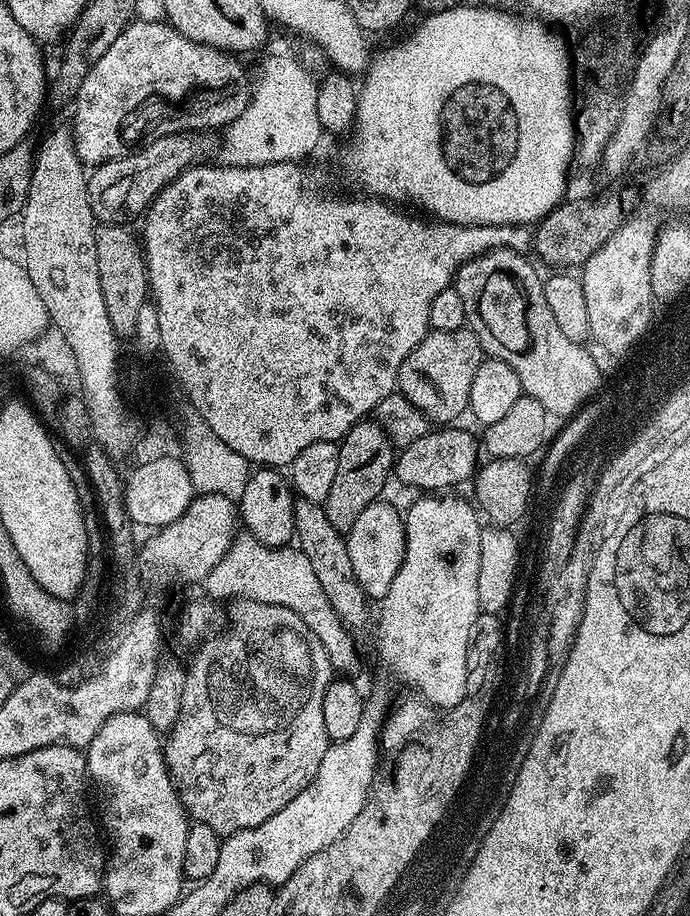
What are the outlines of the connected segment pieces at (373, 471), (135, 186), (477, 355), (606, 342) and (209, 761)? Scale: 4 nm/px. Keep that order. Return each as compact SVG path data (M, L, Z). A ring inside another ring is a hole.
M365 418L355 424L339 441L339 445L338 471L334 474L334 483L322 507L326 518L330 518L330 526L347 534L354 526L354 521L362 515L362 510L381 499L380 491L387 486L388 476L390 480L394 472L394 449L386 430L382 430L382 426L372 418Z
M183 131L149 141L141 152L129 151L116 160L97 164L91 169L88 176L90 210L101 225L127 225L132 222L128 220L139 221L148 211L152 199L170 181L181 176L188 168L213 161L210 159L215 155L217 157L220 152L219 137L211 131Z
M467 326L449 332L429 331L424 340L418 342L418 346L414 346L414 350L406 358L406 362L402 362L402 370L398 374L398 391L418 410L422 410L429 421L440 426L451 425L453 422L459 421L456 419L460 415L468 412L470 386L474 383L474 374L478 370L478 366L485 358L484 347L478 342L478 338L473 334L471 328Z
M625 219L610 238L579 269L578 275L582 282L582 291L586 293L586 307L590 318L590 337L599 336L602 347L611 349L613 353L624 353L628 351L632 340L640 332L648 320L648 289L650 286L650 262L652 251L656 249L657 229L652 229L644 220Z
M233 600L227 605L226 620L229 625L232 623L228 636L217 635L209 639L199 649L201 652L193 658L192 668L190 664L187 669L182 710L178 714L178 722L172 731L167 733L162 744L164 761L184 811L195 823L210 826L210 830L219 832L221 837L234 834L238 830L258 827L262 822L266 822L266 818L278 814L278 810L282 810L282 806L286 806L290 798L298 795L312 781L318 766L322 763L322 754L326 754L330 743L326 734L326 722L322 722L322 698L326 698L326 686L334 679L334 669L322 642L294 610L253 600Z

